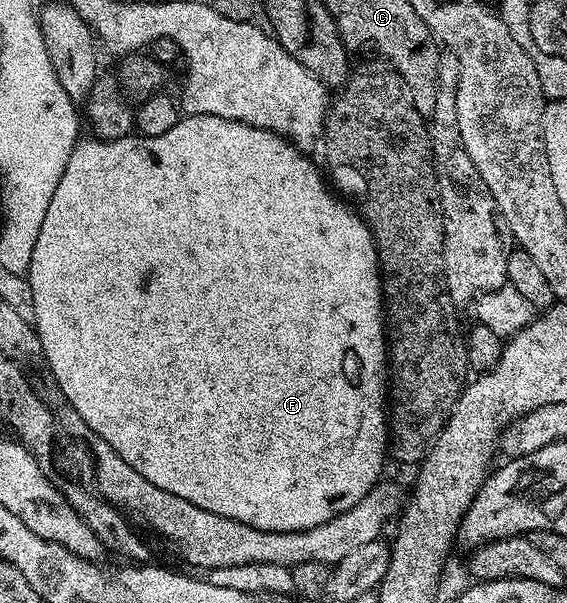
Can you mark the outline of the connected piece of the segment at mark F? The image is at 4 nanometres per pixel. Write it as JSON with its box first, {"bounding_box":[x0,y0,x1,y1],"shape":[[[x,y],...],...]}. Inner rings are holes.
{"bounding_box":[28,114,388,532],"shape":[[[203,114],[179,117],[177,124],[160,136],[127,136],[111,142],[104,142],[93,136],[83,137],[74,147],[72,156],[68,156],[64,176],[60,176],[60,184],[56,184],[56,192],[52,192],[44,225],[40,227],[40,236],[36,236],[36,252],[32,252],[32,264],[28,271],[28,302],[30,306],[34,305],[32,325],[38,336],[40,354],[41,357],[46,357],[50,374],[66,397],[63,398],[65,405],[71,406],[78,413],[80,420],[88,424],[93,434],[112,444],[116,456],[120,456],[120,460],[124,460],[128,468],[136,468],[136,472],[140,472],[140,476],[144,476],[148,484],[156,484],[156,488],[164,488],[164,492],[172,492],[172,496],[180,496],[180,500],[188,500],[196,504],[196,508],[216,512],[216,516],[240,520],[240,524],[248,524],[264,532],[300,532],[316,528],[316,524],[324,524],[340,516],[340,512],[348,512],[348,508],[364,500],[366,493],[380,480],[381,474],[378,473],[386,462],[386,442],[388,446],[388,331],[384,321],[382,275],[374,237],[366,227],[361,213],[354,208],[349,210],[328,185],[323,171],[318,171],[302,154],[305,153],[293,142],[272,130],[261,130],[255,126],[246,126],[243,122]]]}

